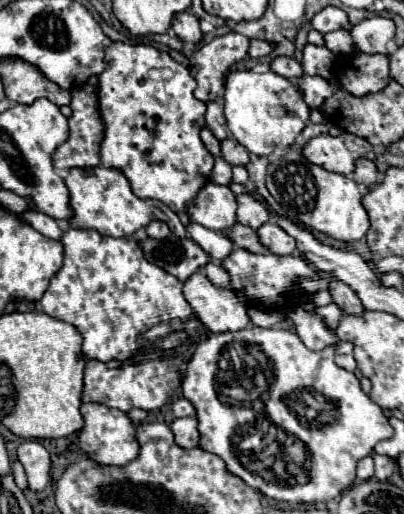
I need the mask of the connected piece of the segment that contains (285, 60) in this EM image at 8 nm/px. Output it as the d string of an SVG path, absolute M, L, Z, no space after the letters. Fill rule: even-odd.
M278 56L278 58L274 58L274 62L270 64L270 68L276 74L280 74L284 78L290 78L290 80L298 80L304 74L300 62L296 58L290 58L290 56Z

